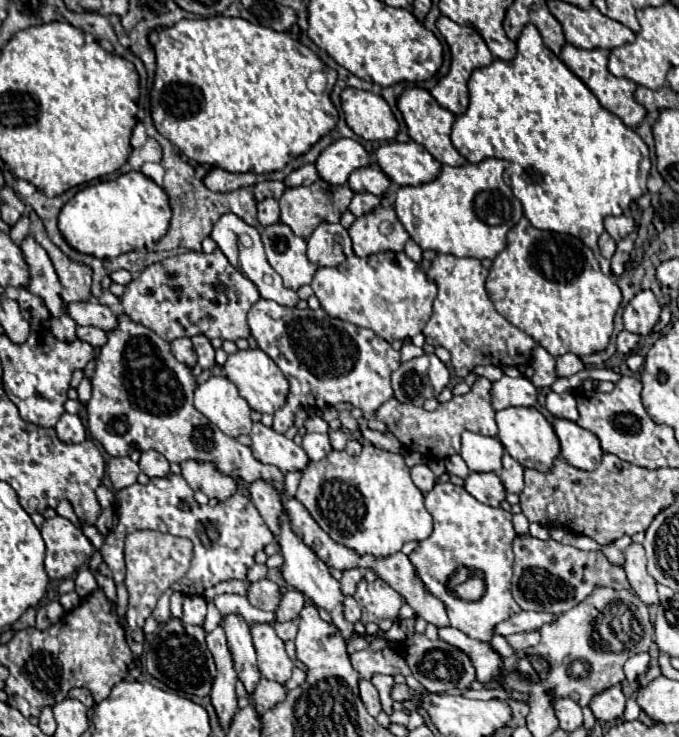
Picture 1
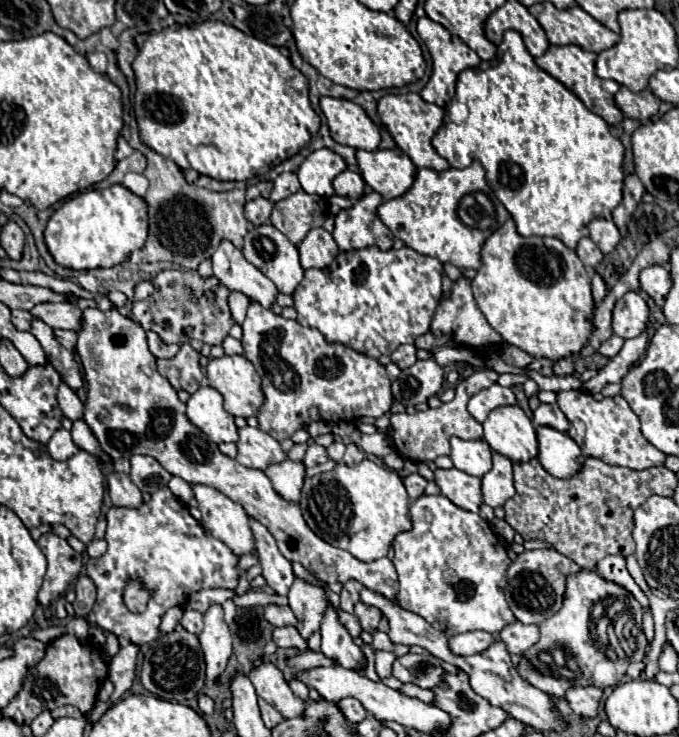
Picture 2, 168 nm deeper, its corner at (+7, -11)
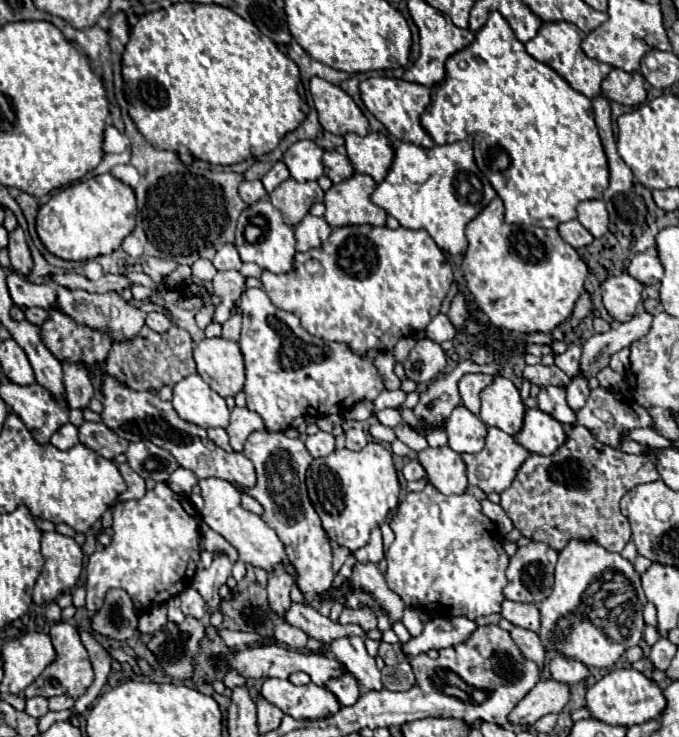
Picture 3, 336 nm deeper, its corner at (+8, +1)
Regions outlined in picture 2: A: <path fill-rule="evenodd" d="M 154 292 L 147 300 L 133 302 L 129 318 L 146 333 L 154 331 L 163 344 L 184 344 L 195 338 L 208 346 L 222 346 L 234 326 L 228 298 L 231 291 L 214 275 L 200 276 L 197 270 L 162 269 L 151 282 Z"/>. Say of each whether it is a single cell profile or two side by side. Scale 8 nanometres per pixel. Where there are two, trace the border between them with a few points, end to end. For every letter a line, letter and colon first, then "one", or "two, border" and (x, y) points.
A: one

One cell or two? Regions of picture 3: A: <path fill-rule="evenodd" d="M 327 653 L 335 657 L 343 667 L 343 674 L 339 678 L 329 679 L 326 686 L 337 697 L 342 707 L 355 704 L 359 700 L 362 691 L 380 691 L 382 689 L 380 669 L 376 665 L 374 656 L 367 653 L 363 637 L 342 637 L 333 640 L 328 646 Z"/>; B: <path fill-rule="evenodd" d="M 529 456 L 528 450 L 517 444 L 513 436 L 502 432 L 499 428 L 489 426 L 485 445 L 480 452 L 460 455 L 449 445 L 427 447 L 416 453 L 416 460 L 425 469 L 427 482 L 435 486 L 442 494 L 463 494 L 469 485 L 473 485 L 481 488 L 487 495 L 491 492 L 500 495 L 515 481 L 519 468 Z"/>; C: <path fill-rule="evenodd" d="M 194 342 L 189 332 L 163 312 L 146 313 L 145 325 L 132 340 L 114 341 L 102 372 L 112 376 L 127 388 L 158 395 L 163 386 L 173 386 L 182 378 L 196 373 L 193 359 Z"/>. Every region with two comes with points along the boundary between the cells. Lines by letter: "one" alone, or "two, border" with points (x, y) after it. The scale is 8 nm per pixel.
A: two, border (343, 669), (345, 668), (355, 678), (362, 690)
B: two, border (461, 455), (460, 458), (466, 469), (468, 485)
C: two, border (174, 322), (167, 331), (161, 333), (145, 325)

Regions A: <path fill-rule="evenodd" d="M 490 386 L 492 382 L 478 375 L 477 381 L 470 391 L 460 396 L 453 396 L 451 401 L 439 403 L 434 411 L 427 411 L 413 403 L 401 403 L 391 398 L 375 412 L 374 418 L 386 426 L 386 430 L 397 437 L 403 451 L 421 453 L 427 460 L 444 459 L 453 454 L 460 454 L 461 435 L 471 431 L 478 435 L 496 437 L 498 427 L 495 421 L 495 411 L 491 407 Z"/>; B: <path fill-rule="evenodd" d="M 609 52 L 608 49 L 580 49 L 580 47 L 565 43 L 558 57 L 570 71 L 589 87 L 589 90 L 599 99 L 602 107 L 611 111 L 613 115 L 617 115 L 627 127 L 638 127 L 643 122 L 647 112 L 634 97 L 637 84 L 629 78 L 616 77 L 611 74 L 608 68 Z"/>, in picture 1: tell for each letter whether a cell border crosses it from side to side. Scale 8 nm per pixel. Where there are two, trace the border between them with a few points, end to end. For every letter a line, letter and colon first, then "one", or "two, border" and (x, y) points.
A: one
B: one

